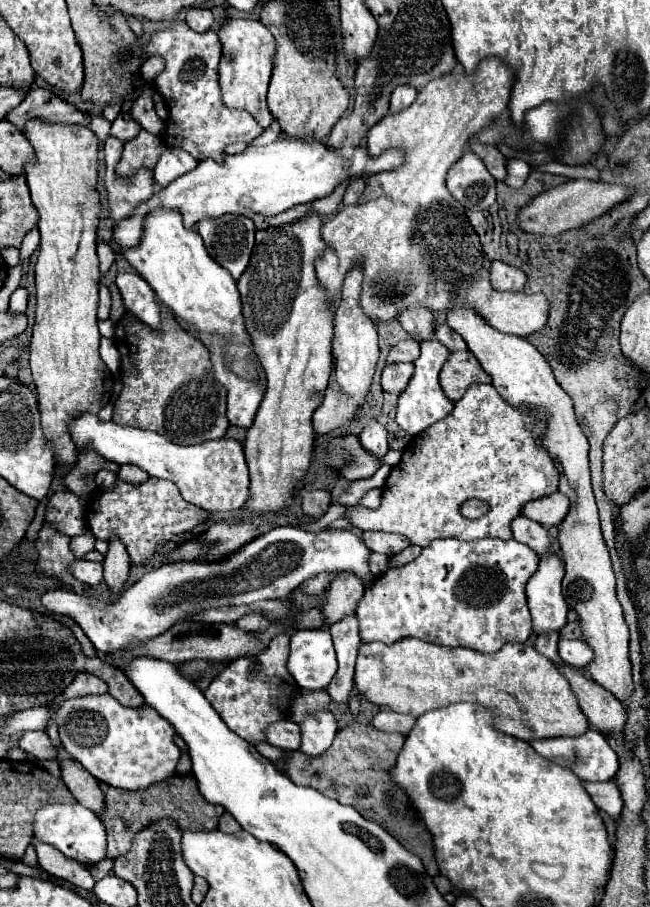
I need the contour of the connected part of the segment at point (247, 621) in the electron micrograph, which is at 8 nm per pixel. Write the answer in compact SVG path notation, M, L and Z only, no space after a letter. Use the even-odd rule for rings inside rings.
M247 615L247 617L241 617L237 623L235 623L239 629L245 629L247 633L257 633L257 631L265 631L271 623L269 619L261 619L261 615Z

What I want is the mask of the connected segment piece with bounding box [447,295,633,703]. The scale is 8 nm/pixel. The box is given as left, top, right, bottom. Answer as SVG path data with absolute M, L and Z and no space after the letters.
M453 295L451 301L453 309L447 311L447 325L463 337L467 349L493 377L493 387L499 391L499 395L505 397L511 405L535 407L537 417L547 419L547 431L541 439L541 445L549 451L555 467L559 469L559 491L565 493L571 501L571 509L559 527L559 543L565 563L563 597L567 599L569 607L577 611L583 625L585 643L595 653L595 659L587 665L587 671L603 689L611 691L613 695L617 695L617 699L625 703L625 699L629 699L629 691L633 691L629 663L629 629L623 621L623 611L615 597L615 573L611 569L609 551L599 529L597 505L589 479L589 443L575 419L571 397L557 385L549 363L527 339L519 335L507 335L491 327L475 309L467 309L465 297Z

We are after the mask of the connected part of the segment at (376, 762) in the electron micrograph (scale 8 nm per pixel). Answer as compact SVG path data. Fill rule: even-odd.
M351 723L337 731L333 745L317 757L309 757L301 751L289 751L283 763L285 775L295 785L307 785L323 793L325 797L337 799L343 805L355 807L365 819L375 821L385 831L389 831L403 847L413 851L425 863L427 875L439 875L439 865L435 859L433 837L425 823L419 819L417 811L409 803L407 793L393 783L391 769L403 749L405 735L387 733L371 727L371 723Z

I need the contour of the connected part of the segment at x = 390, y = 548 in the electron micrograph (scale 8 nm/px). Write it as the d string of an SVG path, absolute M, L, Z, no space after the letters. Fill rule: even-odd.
M365 531L363 533L363 541L372 552L393 557L397 553L401 553L405 547L411 545L411 541L403 535L391 535L379 531Z

